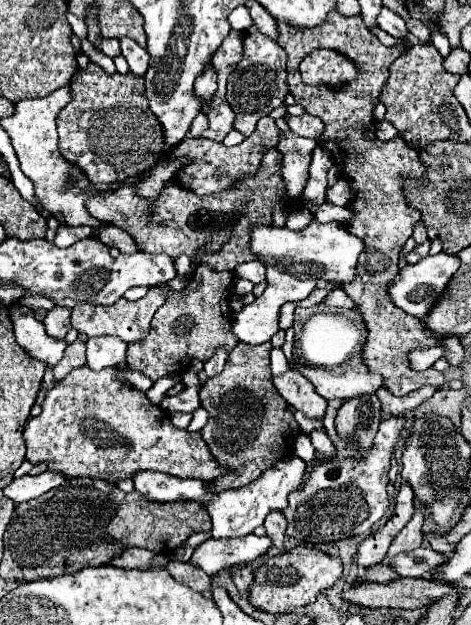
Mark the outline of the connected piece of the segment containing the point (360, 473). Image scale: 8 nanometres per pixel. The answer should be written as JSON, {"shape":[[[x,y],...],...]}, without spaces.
{"shape":[[[342,399],[328,401],[324,429],[328,437],[334,441],[336,451],[354,451],[354,457],[346,457],[348,453],[338,453],[332,459],[316,455],[316,465],[312,467],[310,477],[304,481],[304,485],[298,491],[290,493],[288,507],[282,511],[288,521],[288,529],[286,529],[288,537],[302,537],[304,533],[306,535],[318,533],[326,543],[330,543],[330,541],[338,541],[338,539],[346,539],[354,535],[364,535],[372,529],[372,525],[378,519],[384,517],[390,505],[390,497],[386,493],[390,455],[394,453],[404,419],[400,417],[384,419],[378,427],[372,449],[368,453],[360,453],[356,443],[350,445],[350,441],[342,439],[336,433],[334,419],[342,401]]]}

